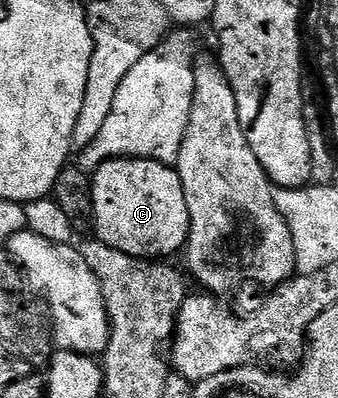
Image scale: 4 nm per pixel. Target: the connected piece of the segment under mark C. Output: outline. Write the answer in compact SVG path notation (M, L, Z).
M118 158L115 160L104 160L96 168L91 176L93 182L93 222L92 227L97 228L95 232L96 239L101 240L107 246L114 247L115 250L122 251L123 254L134 256L141 260L156 261L158 258L171 258L182 251L185 247L185 239L189 237L189 215L187 214L187 202L183 198L183 186L177 173L176 167L162 164L159 160L139 160L136 158Z

